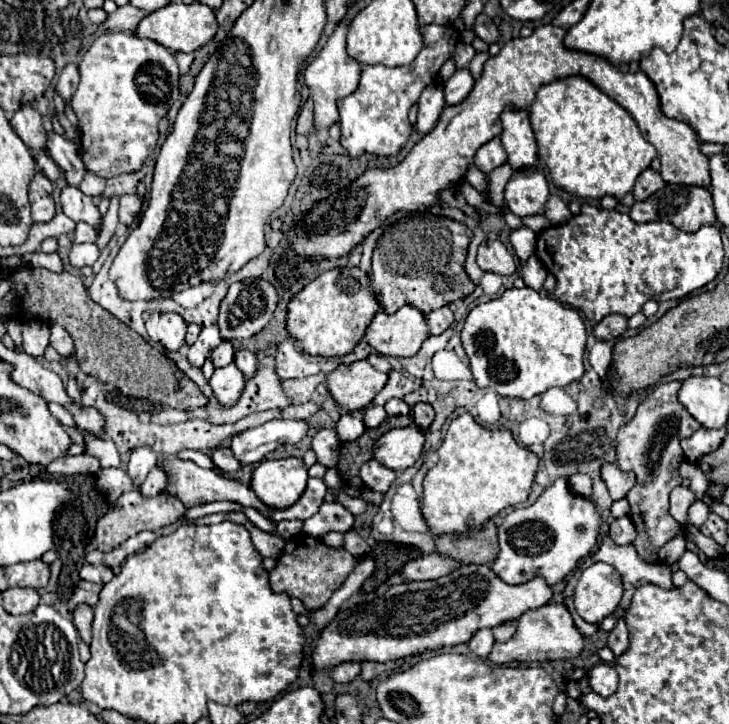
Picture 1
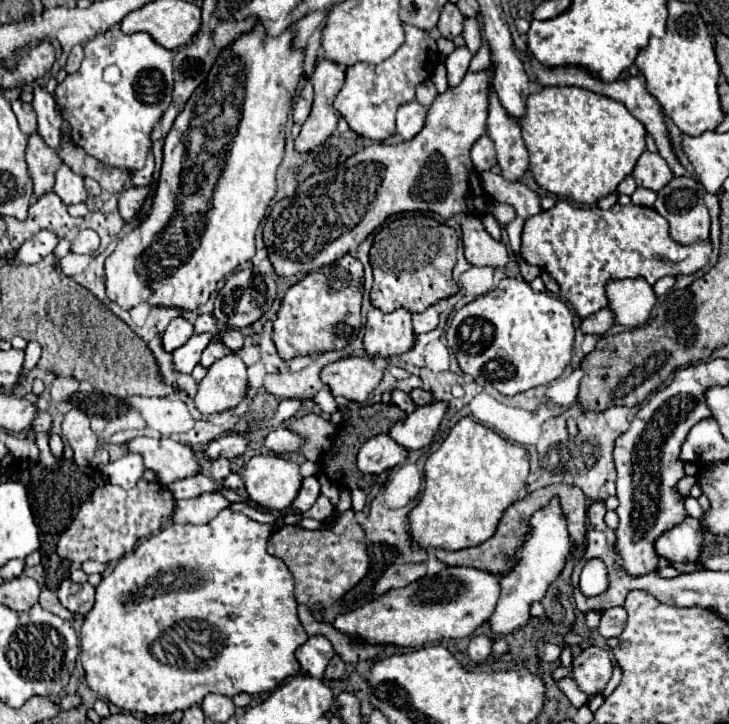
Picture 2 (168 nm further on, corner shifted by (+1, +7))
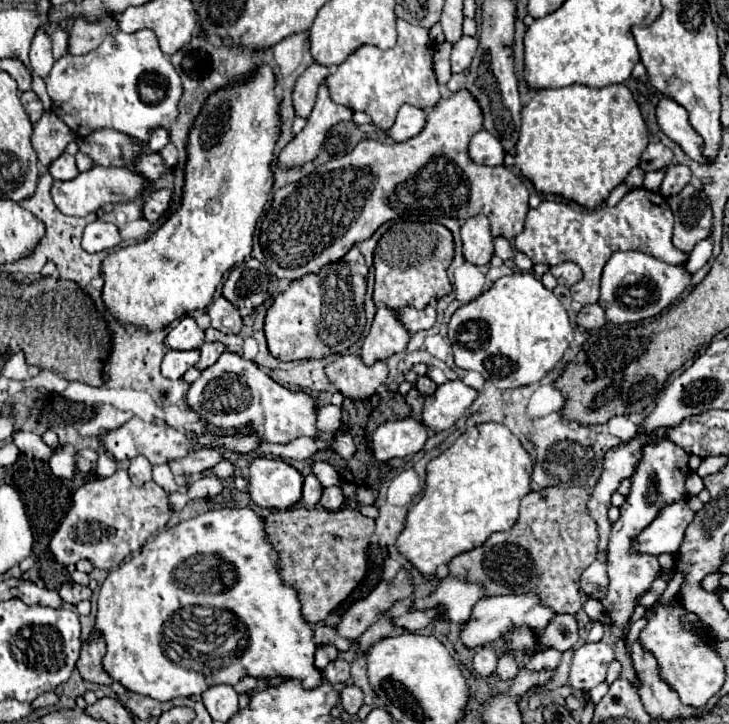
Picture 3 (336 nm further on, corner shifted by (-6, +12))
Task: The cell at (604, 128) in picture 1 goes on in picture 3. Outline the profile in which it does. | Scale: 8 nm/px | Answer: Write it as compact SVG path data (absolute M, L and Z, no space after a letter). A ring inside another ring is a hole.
M573 84L567 88L547 88L539 90L535 98L521 112L521 132L517 142L517 156L506 154L504 165L515 166L527 176L535 190L541 194L559 194L563 198L575 200L585 208L603 206L611 190L625 180L631 168L641 160L643 150L649 144L649 130L641 116L639 104L635 102L631 90L623 84L613 84L605 88L589 88Z

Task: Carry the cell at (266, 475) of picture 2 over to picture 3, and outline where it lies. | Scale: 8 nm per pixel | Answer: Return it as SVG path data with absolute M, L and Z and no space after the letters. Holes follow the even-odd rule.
M257 456L249 466L249 494L261 508L287 510L301 500L303 474L283 460Z

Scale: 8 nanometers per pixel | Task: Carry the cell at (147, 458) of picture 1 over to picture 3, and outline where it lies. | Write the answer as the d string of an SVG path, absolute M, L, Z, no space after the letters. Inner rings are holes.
M137 456L129 464L129 476L135 486L143 486L147 480L151 480L151 464L145 460L145 456Z

